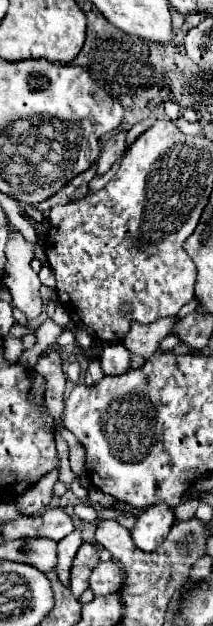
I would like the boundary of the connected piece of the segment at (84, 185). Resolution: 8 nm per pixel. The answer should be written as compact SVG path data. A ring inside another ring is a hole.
M92 164L86 172L74 176L62 190L58 190L54 196L50 196L48 200L40 202L38 204L38 210L46 212L50 210L54 204L66 204L66 202L74 202L74 200L80 200L88 194L88 184L90 180L96 176L96 164Z

